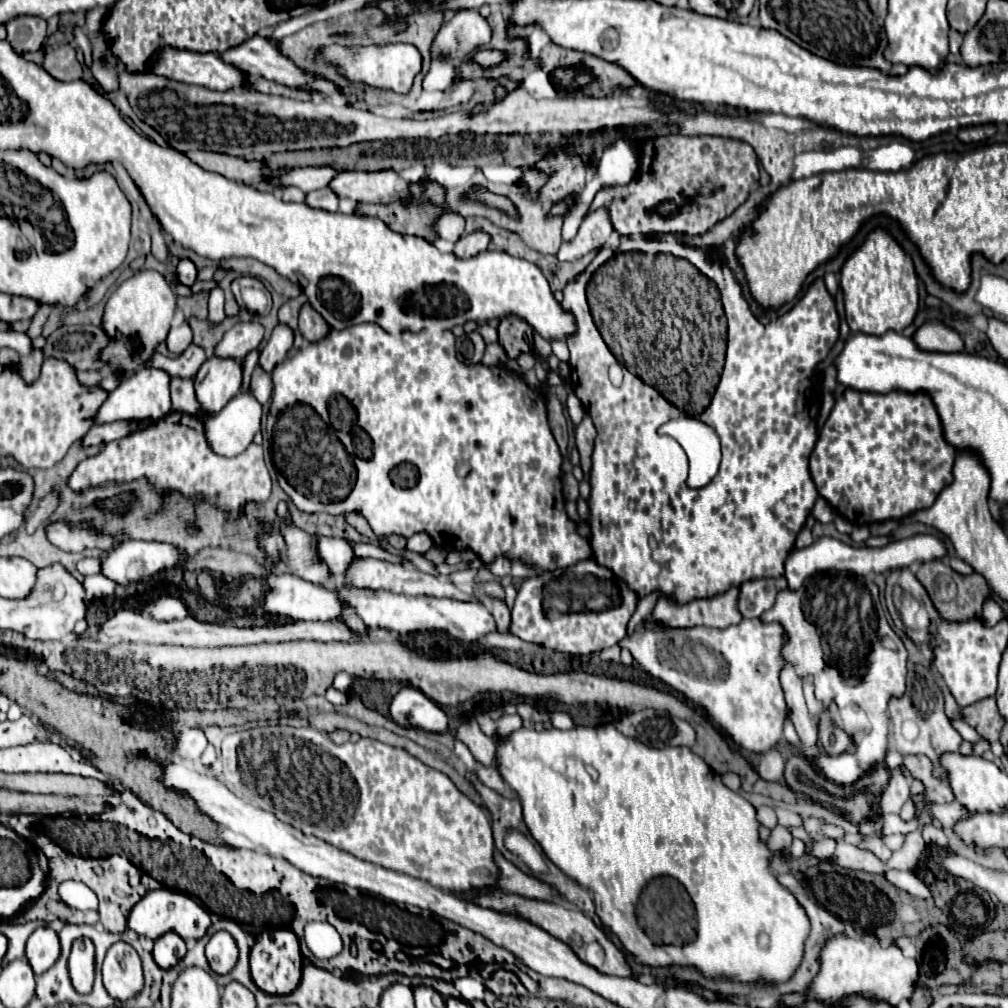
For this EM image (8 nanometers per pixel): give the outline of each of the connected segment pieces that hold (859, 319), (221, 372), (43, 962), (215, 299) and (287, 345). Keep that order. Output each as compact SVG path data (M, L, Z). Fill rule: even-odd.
M878 228L844 262L840 288L844 294L846 322L852 332L882 336L888 330L902 332L918 312L918 278L910 256L896 244L886 230Z
M208 358L194 380L196 400L200 402L200 418L206 422L212 414L218 414L238 392L242 384L242 370L238 360Z
M42 926L30 934L26 942L26 958L34 974L42 974L54 966L60 956L60 938L50 926Z
M214 286L208 294L208 322L220 324L224 318L224 290Z
M278 324L268 340L268 344L264 346L264 350L260 352L260 366L268 372L272 372L272 368L276 364L280 364L288 350L292 348L292 342L294 342L294 330L290 326L284 326L284 324Z

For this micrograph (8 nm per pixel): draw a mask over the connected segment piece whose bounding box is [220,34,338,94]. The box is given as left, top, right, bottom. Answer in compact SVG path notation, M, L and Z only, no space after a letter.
M256 34L254 38L242 42L240 46L234 46L234 48L228 48L226 52L220 54L220 58L232 66L236 66L238 70L246 72L248 76L262 76L266 80L274 80L274 82L280 82L284 86L290 86L290 88L306 88L306 90L318 90L318 92L328 92L328 94L334 94L338 92L338 86L324 80L324 78L318 78L314 74L308 74L308 72L302 72L298 66L294 66L288 58L284 58L274 44L270 44L264 36Z

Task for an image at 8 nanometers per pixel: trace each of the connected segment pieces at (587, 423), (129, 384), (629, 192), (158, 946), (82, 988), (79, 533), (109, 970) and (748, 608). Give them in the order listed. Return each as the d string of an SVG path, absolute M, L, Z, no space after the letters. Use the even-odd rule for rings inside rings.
M586 414L584 420L576 426L576 446L580 452L580 466L584 470L584 474L590 474L592 468L592 450L594 450L594 438L596 438L596 428L590 420L590 416Z
M140 368L126 380L122 380L116 390L108 394L108 398L102 402L102 406L94 414L96 424L110 424L118 420L134 422L134 420L146 420L152 418L154 422L168 416L172 412L172 402L170 402L170 376L164 370L158 368Z
M670 134L654 138L654 158L648 164L648 150L640 158L640 170L628 186L614 186L612 190L600 190L592 202L590 210L600 206L610 208L612 226L626 234L666 234L666 232L686 232L686 234L704 234L716 222L730 216L744 200L748 198L750 184L758 180L758 158L748 146L748 142L720 136L682 136ZM686 192L694 196L694 202L684 208L680 214L662 218L650 214L658 202L674 198L676 194Z
M164 934L154 940L154 960L160 968L172 968L176 966L184 954L186 954L186 944L178 934Z
M80 938L74 942L68 968L74 990L80 994L88 994L94 984L94 946L88 938Z
M62 522L48 526L48 538L52 544L68 552L82 552L84 548L112 548L112 540L108 536L98 536L94 530L86 528L70 528Z
M116 942L104 958L102 976L106 990L114 1000L130 1000L144 986L138 952L126 942Z
M764 578L764 580L750 580L740 586L740 614L744 618L758 618L764 610L772 608L774 598L780 590L786 588L784 578Z

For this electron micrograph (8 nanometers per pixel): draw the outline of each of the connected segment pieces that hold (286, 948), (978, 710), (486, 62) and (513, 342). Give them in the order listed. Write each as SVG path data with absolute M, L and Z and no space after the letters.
M292 930L262 932L256 936L254 946L250 948L250 976L262 992L274 996L290 994L300 984L300 974L302 974L302 954L298 938Z
M984 698L972 706L962 708L962 716L988 742L996 742L1000 738L1000 728L1004 726L1004 718L996 708L994 698Z
M480 48L480 50L476 50L476 54L472 54L472 62L480 64L482 68L500 66L506 58L508 58L506 52L500 52L500 50L488 50L488 48Z
M516 316L500 320L498 336L502 348L508 352L510 358L518 358L518 354L522 352L532 352L532 328Z

